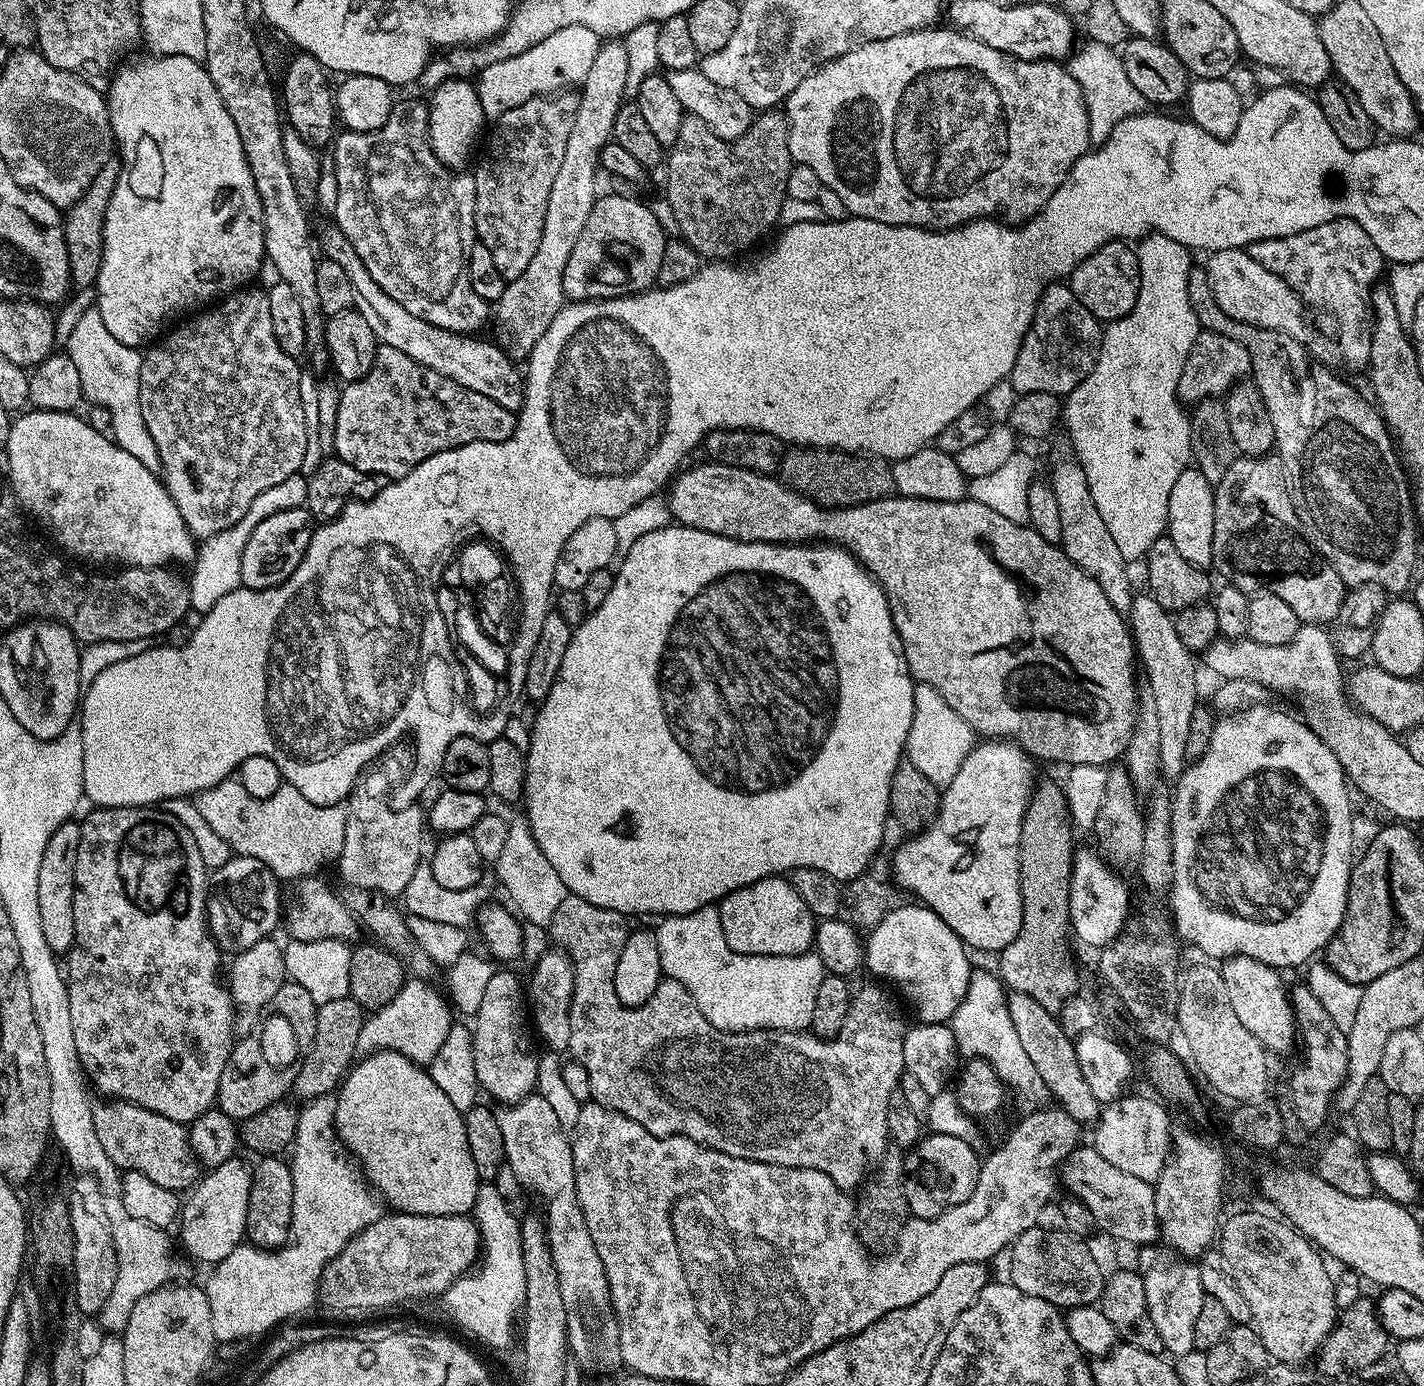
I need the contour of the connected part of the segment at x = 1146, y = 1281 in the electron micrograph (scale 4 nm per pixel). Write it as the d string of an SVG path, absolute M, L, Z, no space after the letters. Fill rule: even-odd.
M1144 1246L1139 1252L1138 1271L1142 1286L1146 1286L1146 1306L1154 1326L1158 1326L1158 1334L1162 1334L1164 1352L1173 1357L1184 1356L1196 1348L1194 1322L1198 1322L1198 1314L1206 1298L1202 1290L1200 1265L1188 1258L1177 1258L1164 1246Z

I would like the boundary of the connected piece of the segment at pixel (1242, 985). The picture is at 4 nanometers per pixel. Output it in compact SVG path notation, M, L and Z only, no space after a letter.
M1234 956L1225 959L1219 965L1222 982L1226 982L1226 991L1234 1015L1242 1021L1242 1026L1258 1038L1260 1045L1269 1053L1288 1052L1298 1044L1298 1029L1296 1018L1292 1013L1289 985L1284 985L1284 980L1279 971L1268 964L1258 962L1249 956Z

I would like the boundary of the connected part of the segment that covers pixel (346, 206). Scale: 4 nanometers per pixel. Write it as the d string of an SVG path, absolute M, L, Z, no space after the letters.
M423 99L421 101L400 100L396 102L392 107L392 113L386 119L386 124L381 129L370 130L369 133L341 131L331 145L331 152L332 161L330 161L330 167L334 174L337 175L338 184L338 200L334 213L334 219L336 219L334 224L350 242L350 246L354 246L354 250L358 254L358 258L362 258L362 266L366 266L370 278L374 278L374 282L378 282L378 286L382 286L382 290L386 290L386 294L390 294L390 298L394 298L394 302L398 302L398 306L406 306L406 310L410 310L410 314L418 314L418 318L422 318L427 324L433 324L451 332L479 333L479 328L487 320L490 320L490 304L489 301L483 300L478 294L474 294L472 284L468 281L468 270L466 267L466 249L476 240L476 227L474 226L476 178L475 175L469 173L467 176L467 171L447 168L434 154L432 144L428 140L427 103Z

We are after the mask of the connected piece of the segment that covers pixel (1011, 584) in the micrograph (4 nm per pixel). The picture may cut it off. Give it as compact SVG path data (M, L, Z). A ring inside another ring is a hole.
M700 462L700 463L697 463L697 464L696 464L696 465L695 465L695 466L694 466L694 467L697 467L697 468L692 468L692 469L690 469L690 470L689 470L689 472L687 472L687 470L684 470L684 471L681 471L681 472L680 472L680 473L679 473L679 475L677 475L677 476L676 476L676 477L675 477L675 479L673 479L673 480L672 480L672 481L671 481L671 484L670 484L670 487L669 487L669 488L668 488L668 489L667 489L667 492L668 492L668 491L669 491L669 492L668 492L668 494L667 494L667 492L666 492L666 501L667 501L667 504L668 504L668 512L670 512L670 513L671 513L671 519L672 519L672 520L673 520L673 521L675 521L675 523L676 523L676 524L677 524L677 525L680 525L680 526L687 526L687 527L690 527L690 528L697 528L697 529L698 529L698 530L706 530L706 531L707 531L707 532L709 532L709 533L710 533L710 534L718 534L718 535L719 535L719 536L728 536L728 537L729 537L729 538L731 538L731 540L745 540L745 542L747 542L747 544L802 544L802 543L805 543L805 542L820 542L820 541L823 541L823 540L825 540L825 541L827 541L827 543L830 543L830 544L835 544L835 545L837 545L837 546L842 546L842 547L843 547L843 548L845 548L845 549L846 549L846 551L847 551L847 552L850 552L850 553L852 553L852 555L853 555L853 556L855 556L855 557L856 557L856 559L857 559L857 560L859 560L859 561L860 561L860 565L861 565L861 566L863 566L863 567L864 567L864 568L865 568L865 570L867 570L867 571L868 571L868 573L869 573L869 574L870 574L870 575L872 575L872 576L873 576L873 578L874 578L874 579L875 579L875 580L877 580L877 582L879 582L879 584L880 584L880 589L881 589L881 590L882 590L882 591L884 591L884 593L885 593L885 594L886 594L886 598L887 598L887 599L888 599L888 605L889 605L889 606L890 606L890 614L891 614L891 615L892 615L892 621L893 621L893 622L894 622L894 626L895 626L895 627L896 627L896 632L897 632L897 634L898 634L898 635L900 635L900 644L901 644L901 646L902 646L902 647L903 647L903 648L904 648L904 661L905 661L905 662L906 662L906 666L907 666L907 667L908 667L908 673L910 673L910 674L911 674L911 676L912 676L912 679L913 679L913 681L915 681L915 683L916 683L916 684L925 684L925 685L926 685L926 686L930 686L930 687L931 687L931 688L933 688L933 689L934 689L934 690L938 690L938 694L942 694L942 698L943 698L943 699L944 699L944 701L945 701L945 702L946 702L946 706L950 706L950 710L954 710L954 714L958 714L958 718L962 718L962 719L963 719L963 720L964 720L964 721L966 721L966 723L967 723L967 724L968 724L968 725L970 725L970 726L971 726L971 728L972 728L972 731L973 731L973 732L975 732L975 733L977 733L977 734L979 734L979 735L980 735L980 736L981 736L981 737L984 737L984 738L991 738L991 739L994 739L994 740L1006 740L1006 741L1008 741L1008 743L1010 743L1010 744L1017 744L1017 745L1018 745L1018 746L1019 746L1019 747L1020 747L1020 749L1022 749L1022 750L1023 750L1023 751L1024 751L1024 752L1026 752L1026 753L1028 753L1028 755L1029 755L1029 756L1031 756L1031 757L1033 757L1033 758L1035 758L1035 759L1036 759L1036 760L1037 760L1037 761L1040 761L1040 760L1053 760L1053 762L1054 762L1054 763L1056 763L1056 764L1064 764L1064 765L1063 765L1063 766L1071 766L1071 765L1073 765L1073 764L1099 764L1099 765L1101 765L1101 766L1108 766L1108 765L1111 765L1111 764L1112 764L1112 763L1113 763L1113 762L1116 762L1116 761L1119 761L1119 760L1120 760L1120 759L1121 759L1121 757L1123 757L1123 754L1124 754L1124 752L1125 752L1125 751L1126 751L1126 749L1128 749L1128 743L1129 743L1129 742L1130 742L1130 734L1131 734L1131 733L1132 733L1132 731L1133 731L1133 730L1134 730L1134 722L1135 722L1135 721L1136 721L1136 702L1137 702L1137 699L1138 699L1138 679L1137 679L1137 680L1136 680L1136 670L1137 670L1137 674L1138 674L1138 655L1137 655L1137 652L1136 652L1136 649L1135 649L1135 647L1134 647L1134 643L1133 643L1133 639L1132 639L1132 633L1131 633L1131 631L1130 631L1130 629L1129 629L1129 626L1128 626L1128 622L1127 622L1127 619L1125 619L1125 617L1124 617L1124 616L1123 616L1123 615L1122 615L1122 613L1121 613L1121 612L1119 612L1119 611L1118 611L1118 610L1114 610L1114 606L1110 606L1110 598L1106 598L1106 594L1102 594L1102 586L1098 586L1098 582L1094 582L1094 578L1090 578L1090 574L1086 574L1086 573L1085 573L1085 572L1083 572L1083 571L1082 571L1082 570L1081 570L1081 569L1080 569L1080 567L1079 567L1079 566L1077 566L1077 564L1075 564L1075 563L1074 563L1074 562L1070 562L1070 558L1069 558L1069 557L1068 557L1068 555L1067 555L1067 554L1065 554L1065 552L1064 552L1064 549L1063 549L1063 548L1061 548L1061 547L1060 547L1060 545L1059 545L1059 544L1051 544L1051 543L1050 543L1050 542L1046 542L1046 538L1042 538L1042 534L1038 534L1038 533L1037 533L1037 532L1035 532L1035 531L1034 531L1034 530L1033 530L1033 528L1029 528L1029 527L1028 527L1028 525L1027 525L1027 524L1015 524L1015 523L1014 523L1014 522L1010 522L1010 518L1002 518L1002 514L997 514L997 512L995 512L995 510L990 510L990 506L982 506L982 502L974 502L974 501L973 501L973 500L972 500L972 499L970 499L970 498L965 498L965 499L962 499L962 500L955 500L955 501L954 501L954 502L938 502L938 501L937 501L937 500L923 500L923 499L922 499L922 498L910 498L910 497L909 497L909 496L902 496L902 495L899 495L899 494L893 494L893 495L890 495L890 496L888 496L888 497L887 497L887 498L885 498L885 499L884 499L884 500L875 500L875 501L874 501L874 502L866 502L866 503L865 503L865 504L855 504L855 505L854 505L854 506L853 506L853 508L842 508L842 507L839 507L839 506L837 506L837 507L835 507L835 508L830 508L830 509L827 509L827 508L825 508L825 507L823 507L823 506L821 506L821 505L818 505L818 504L815 504L815 502L814 502L814 501L812 501L812 500L811 500L811 499L810 499L810 497L808 497L808 496L803 496L803 495L802 495L802 494L798 494L798 493L797 493L797 492L796 492L796 491L794 491L794 489L792 489L792 488L787 488L787 486L786 486L786 485L784 485L784 484L783 484L783 483L782 483L782 482L781 482L781 481L780 481L780 480L779 480L779 479L777 479L777 477L776 477L776 476L775 476L775 475L772 475L772 474L765 474L765 473L763 473L763 472L751 472L751 471L750 471L750 470L746 470L746 469L745 469L745 468L735 468L735 467L734 467L734 466L726 466L726 465L725 465L725 464L718 464L718 463L715 463L715 462Z

